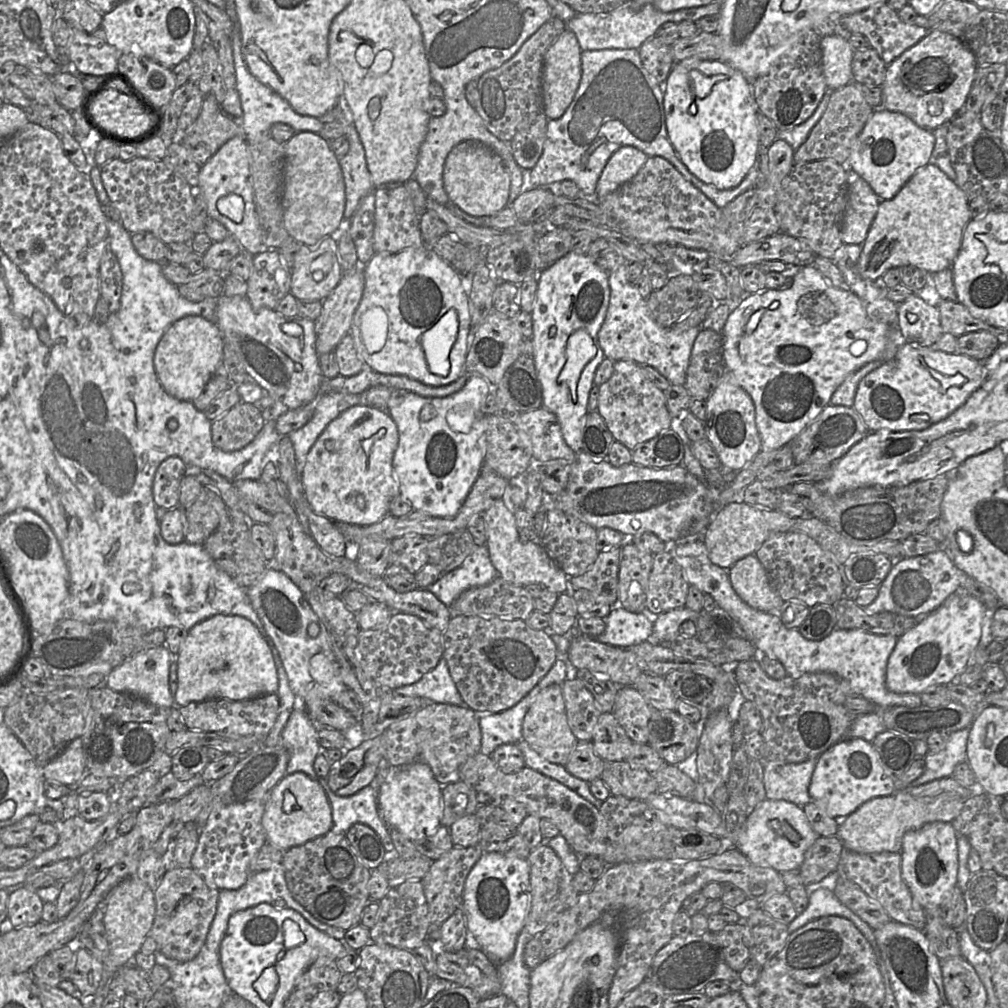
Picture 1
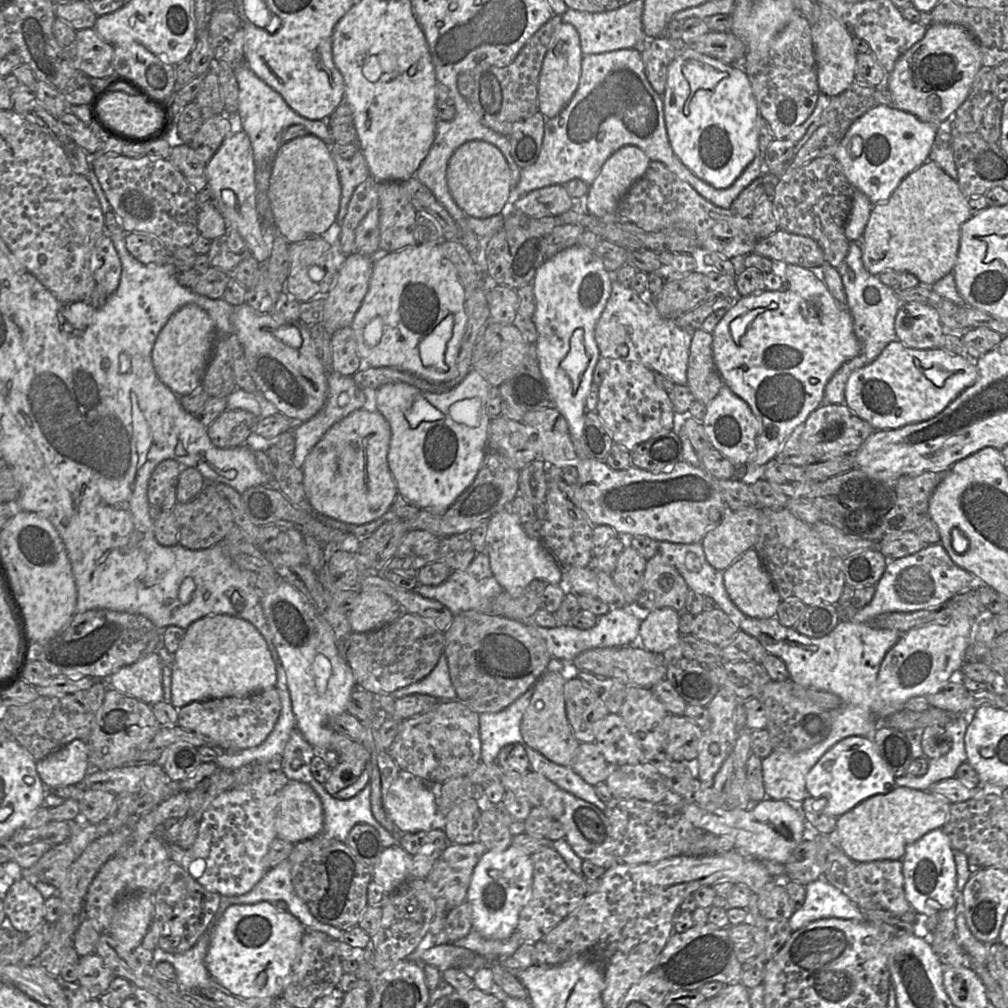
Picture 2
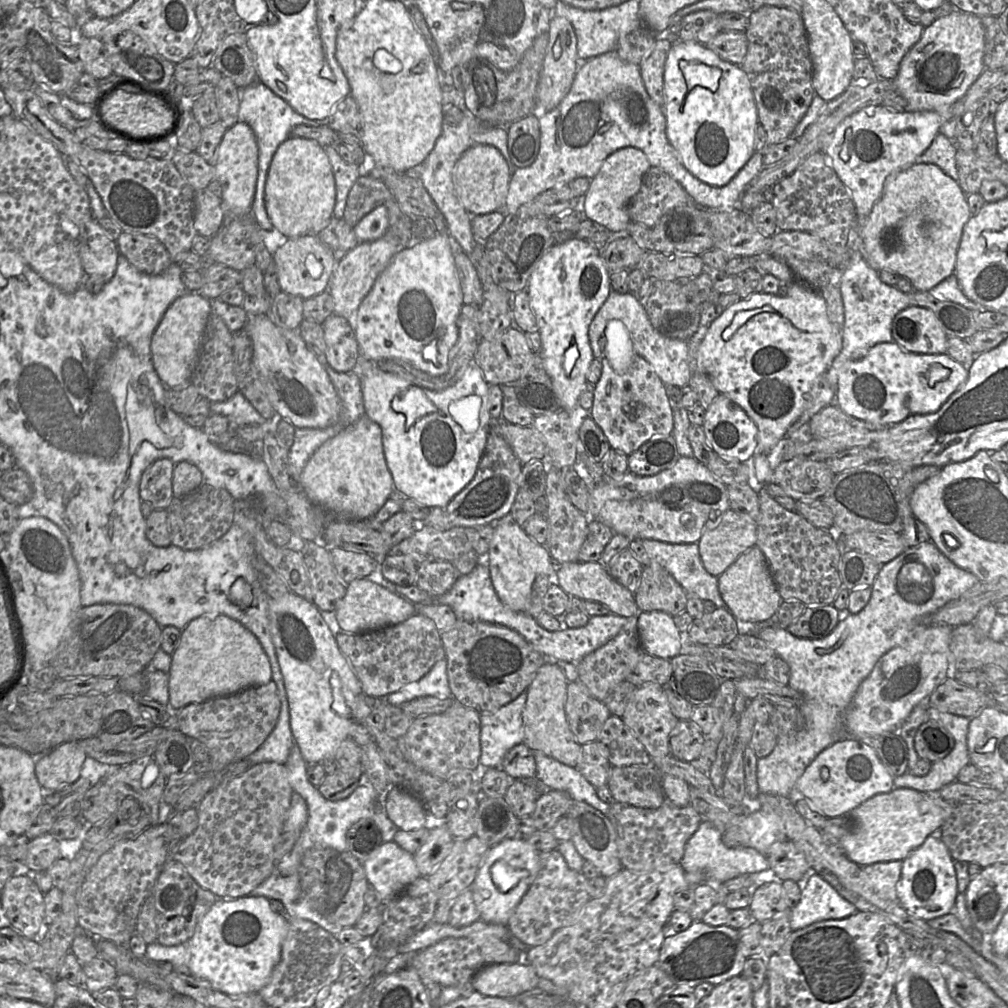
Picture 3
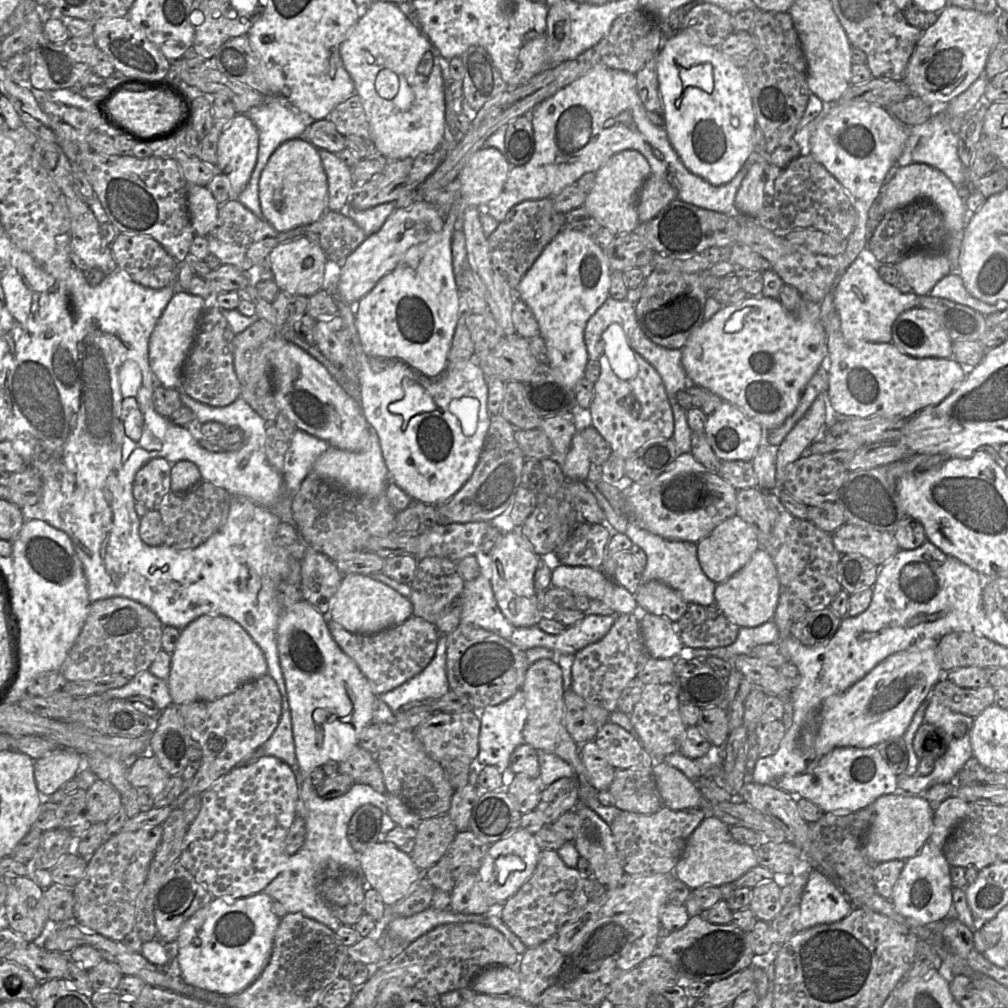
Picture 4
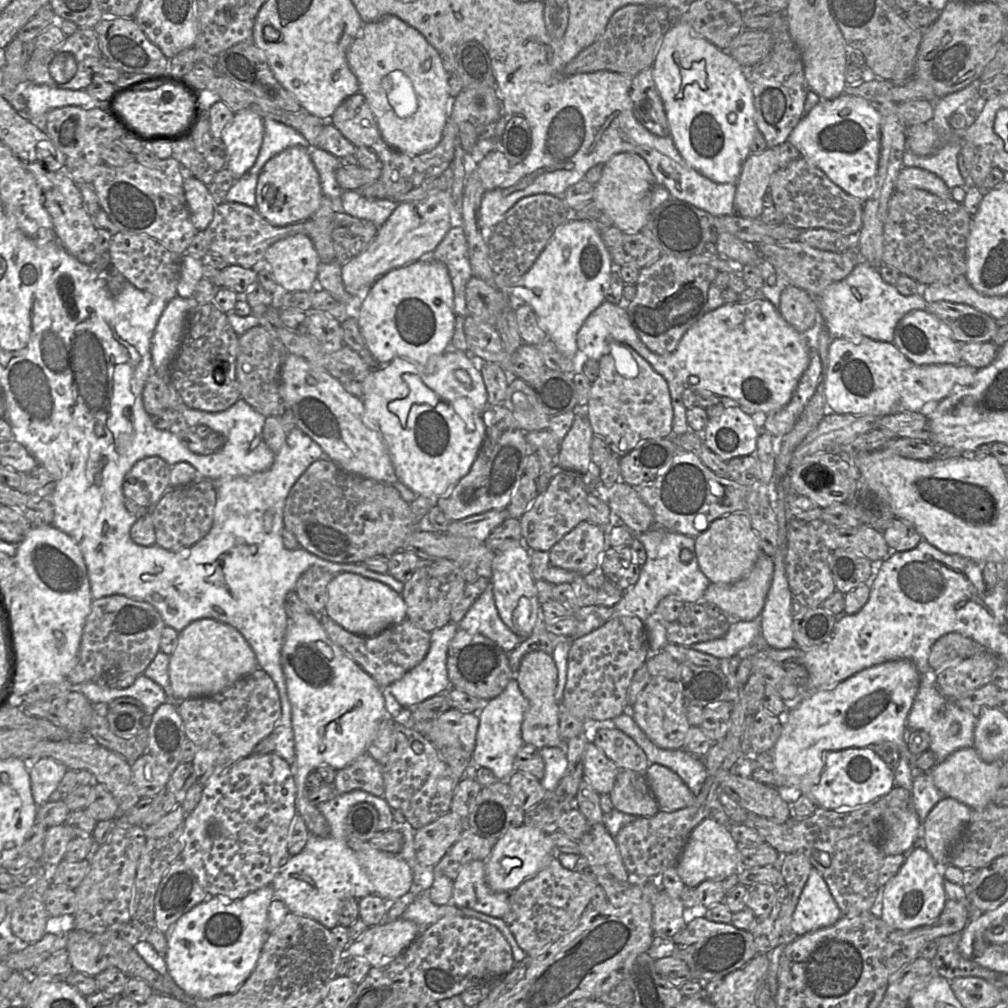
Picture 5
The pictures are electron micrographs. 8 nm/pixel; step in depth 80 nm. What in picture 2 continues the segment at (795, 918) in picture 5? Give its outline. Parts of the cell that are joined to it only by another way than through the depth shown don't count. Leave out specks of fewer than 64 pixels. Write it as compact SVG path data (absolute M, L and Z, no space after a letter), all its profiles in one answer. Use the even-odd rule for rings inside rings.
M824 877L808 883L805 888L803 905L788 919L792 932L822 918L865 920L862 910Z

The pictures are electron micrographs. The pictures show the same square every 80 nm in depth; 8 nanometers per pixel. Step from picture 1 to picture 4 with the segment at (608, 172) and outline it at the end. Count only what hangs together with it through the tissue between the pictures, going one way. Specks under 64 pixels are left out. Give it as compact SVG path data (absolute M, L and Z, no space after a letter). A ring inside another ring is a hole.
M632 149L618 152L597 170L594 185L587 194L584 207L592 218L615 236L633 232L640 224L637 213L639 192L651 174L647 159L640 152Z

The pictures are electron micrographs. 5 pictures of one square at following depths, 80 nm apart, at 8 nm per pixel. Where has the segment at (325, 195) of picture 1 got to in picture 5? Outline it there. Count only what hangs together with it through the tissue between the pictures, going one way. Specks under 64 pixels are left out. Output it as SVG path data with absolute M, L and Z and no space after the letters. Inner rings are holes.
M304 146L289 147L269 159L257 180L257 211L278 227L309 219L319 208L322 196L319 174Z

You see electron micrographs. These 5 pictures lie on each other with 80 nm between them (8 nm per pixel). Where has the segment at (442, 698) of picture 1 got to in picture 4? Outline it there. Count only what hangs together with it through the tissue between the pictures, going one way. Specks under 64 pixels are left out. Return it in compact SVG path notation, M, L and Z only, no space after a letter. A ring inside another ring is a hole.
M440 634L435 655L428 666L418 675L378 698L382 699L394 713L413 702L438 699L450 691L446 664L447 635Z

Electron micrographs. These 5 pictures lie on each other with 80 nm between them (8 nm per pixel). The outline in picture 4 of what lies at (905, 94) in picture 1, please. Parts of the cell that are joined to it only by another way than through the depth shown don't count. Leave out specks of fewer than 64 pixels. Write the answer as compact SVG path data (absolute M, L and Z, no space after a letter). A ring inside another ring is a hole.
M948 5L938 13L937 21L923 31L905 69L903 81L913 96L921 98L932 108L932 116L943 112L948 103L967 90L985 71L991 51L1000 38L998 12L982 13Z

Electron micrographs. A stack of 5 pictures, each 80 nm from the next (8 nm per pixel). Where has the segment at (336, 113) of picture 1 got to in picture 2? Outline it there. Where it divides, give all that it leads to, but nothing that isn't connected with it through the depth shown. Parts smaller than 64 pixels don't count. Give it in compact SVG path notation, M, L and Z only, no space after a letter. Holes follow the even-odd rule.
M360 147L349 159L344 159L333 151L331 155L337 167L341 185L341 199L336 222L342 223L354 190L370 176L370 171Z

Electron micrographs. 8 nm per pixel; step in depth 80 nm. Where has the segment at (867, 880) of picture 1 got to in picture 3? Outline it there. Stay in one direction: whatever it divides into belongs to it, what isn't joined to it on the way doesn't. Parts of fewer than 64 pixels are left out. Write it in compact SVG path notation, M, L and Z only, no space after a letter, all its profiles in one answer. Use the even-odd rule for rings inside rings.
M894 860L862 866L870 885L881 898L897 901L896 885L901 876L902 862Z

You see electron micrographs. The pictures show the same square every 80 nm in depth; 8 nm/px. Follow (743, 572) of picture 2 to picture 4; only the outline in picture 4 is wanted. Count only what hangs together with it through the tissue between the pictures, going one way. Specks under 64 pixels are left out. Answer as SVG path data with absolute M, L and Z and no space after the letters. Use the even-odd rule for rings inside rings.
M759 548L749 562L725 582L715 587L715 605L739 627L756 627L772 619L781 594L776 566L771 556Z

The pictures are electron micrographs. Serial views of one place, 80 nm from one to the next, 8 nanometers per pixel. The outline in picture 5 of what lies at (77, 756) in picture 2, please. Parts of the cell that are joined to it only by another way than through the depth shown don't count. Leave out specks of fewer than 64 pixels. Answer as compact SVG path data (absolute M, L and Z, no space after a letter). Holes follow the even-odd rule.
M42 757L34 764L30 771L31 791L38 806L49 801L67 770L63 763L48 757Z

